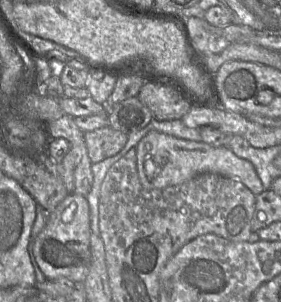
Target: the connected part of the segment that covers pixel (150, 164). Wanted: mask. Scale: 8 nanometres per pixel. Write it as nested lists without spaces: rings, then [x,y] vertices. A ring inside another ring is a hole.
[[[150,131],[138,142],[135,150],[139,180],[146,189],[163,189],[211,173],[239,180],[256,196],[264,191],[252,163],[235,155],[229,146],[218,147]]]

